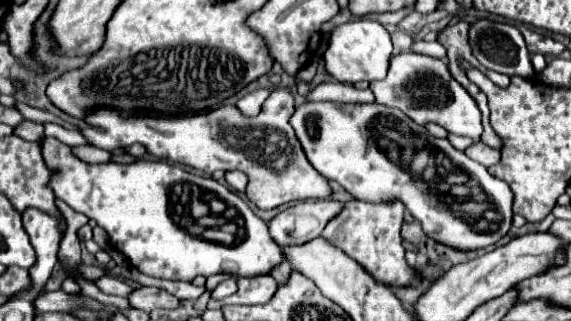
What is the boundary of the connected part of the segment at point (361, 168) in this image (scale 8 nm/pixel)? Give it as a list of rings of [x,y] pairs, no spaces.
[[[327,101],[303,103],[295,109],[293,117],[289,119],[305,151],[305,157],[311,161],[311,165],[327,181],[337,181],[355,199],[363,199],[371,203],[373,201],[383,203],[391,199],[403,201],[407,211],[417,221],[421,221],[423,231],[433,241],[457,251],[485,249],[489,245],[495,245],[499,239],[503,239],[513,223],[511,187],[501,179],[489,175],[489,171],[483,165],[471,161],[463,151],[457,151],[449,141],[435,139],[429,133],[425,133],[427,141],[433,147],[445,153],[457,169],[461,169],[471,181],[475,181],[477,191],[469,191],[469,193],[479,193],[473,195],[471,199],[435,197],[429,185],[425,185],[423,181],[415,181],[411,173],[407,173],[403,167],[395,163],[395,159],[391,159],[391,153],[395,153],[395,121],[409,127],[411,131],[423,131],[423,133],[427,131],[425,127],[411,123],[411,119],[407,119],[407,115],[403,115],[401,111],[377,103],[371,105],[341,105]]]

